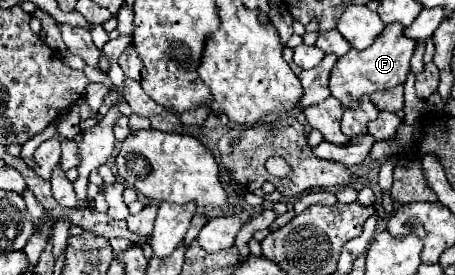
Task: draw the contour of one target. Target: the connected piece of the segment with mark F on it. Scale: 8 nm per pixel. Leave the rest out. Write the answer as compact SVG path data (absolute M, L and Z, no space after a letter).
M388 24L382 34L374 40L372 46L366 50L354 50L350 48L338 62L334 64L330 72L330 92L334 98L338 98L344 106L356 106L360 98L370 96L376 90L390 90L396 86L402 86L410 72L410 58L416 50L416 40L404 36L402 24Z

